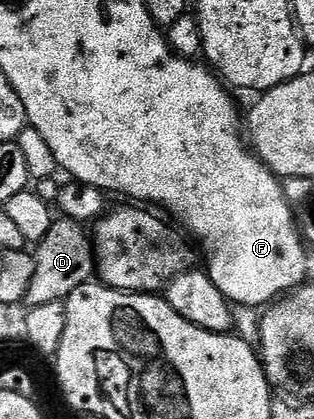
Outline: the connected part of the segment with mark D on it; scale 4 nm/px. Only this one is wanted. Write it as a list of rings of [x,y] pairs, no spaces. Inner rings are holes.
[[[59,217],[54,221],[48,236],[44,236],[44,240],[37,243],[36,257],[38,260],[36,276],[32,276],[32,288],[28,288],[26,293],[25,305],[27,307],[63,301],[73,290],[80,288],[83,282],[91,281],[96,270],[96,250],[92,245],[91,235],[83,223],[74,222],[71,218]]]

